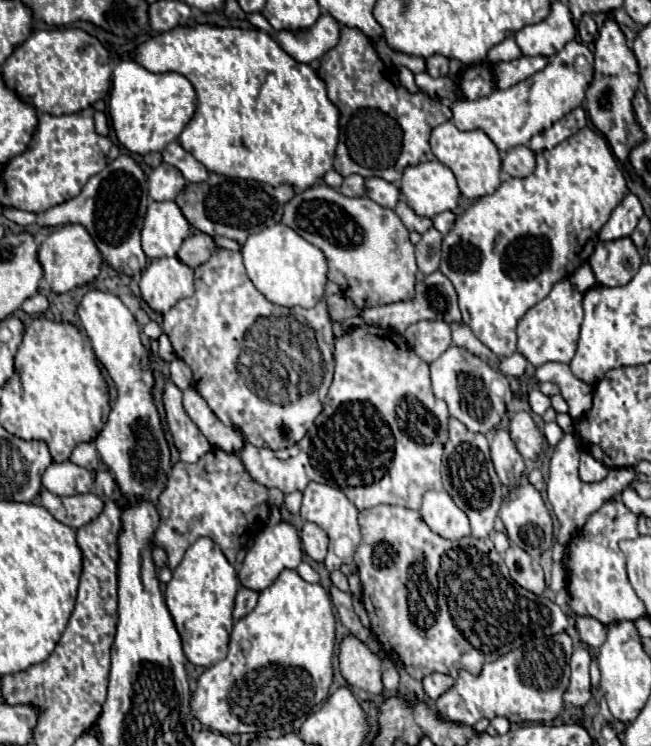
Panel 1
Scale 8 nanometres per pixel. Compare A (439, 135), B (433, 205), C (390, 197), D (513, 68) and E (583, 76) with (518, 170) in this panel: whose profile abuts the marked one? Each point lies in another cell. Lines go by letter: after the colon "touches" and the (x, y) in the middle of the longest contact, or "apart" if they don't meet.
A: touches (500, 165)
B: apart
C: apart
D: apart
E: touches (515, 146)

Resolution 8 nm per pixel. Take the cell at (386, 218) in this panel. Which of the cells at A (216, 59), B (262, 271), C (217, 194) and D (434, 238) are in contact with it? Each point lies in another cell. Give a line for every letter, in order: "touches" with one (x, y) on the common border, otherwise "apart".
A: touches (310, 186)
B: touches (311, 244)
C: touches (285, 205)
D: touches (415, 258)

